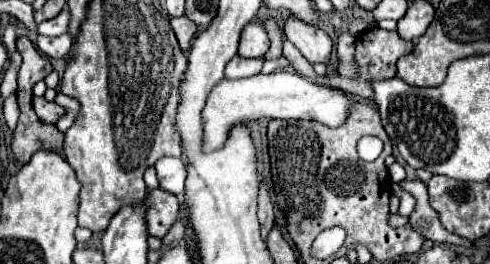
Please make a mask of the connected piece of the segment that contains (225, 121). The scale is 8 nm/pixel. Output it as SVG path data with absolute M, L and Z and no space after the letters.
M272 72L258 74L250 78L218 82L208 94L206 106L202 110L202 150L218 150L228 140L230 130L236 124L248 124L260 118L282 118L282 120L318 120L326 126L340 126L348 114L348 104L352 98L336 88L318 86L304 76L292 72Z

